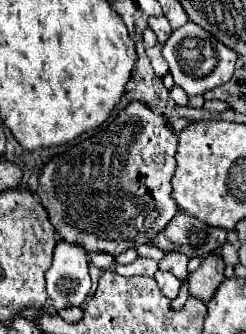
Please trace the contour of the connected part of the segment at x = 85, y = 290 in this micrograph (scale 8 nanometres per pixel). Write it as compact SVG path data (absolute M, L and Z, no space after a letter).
M65 239L57 241L53 265L47 271L47 293L55 309L81 305L89 295L89 263L87 251Z

